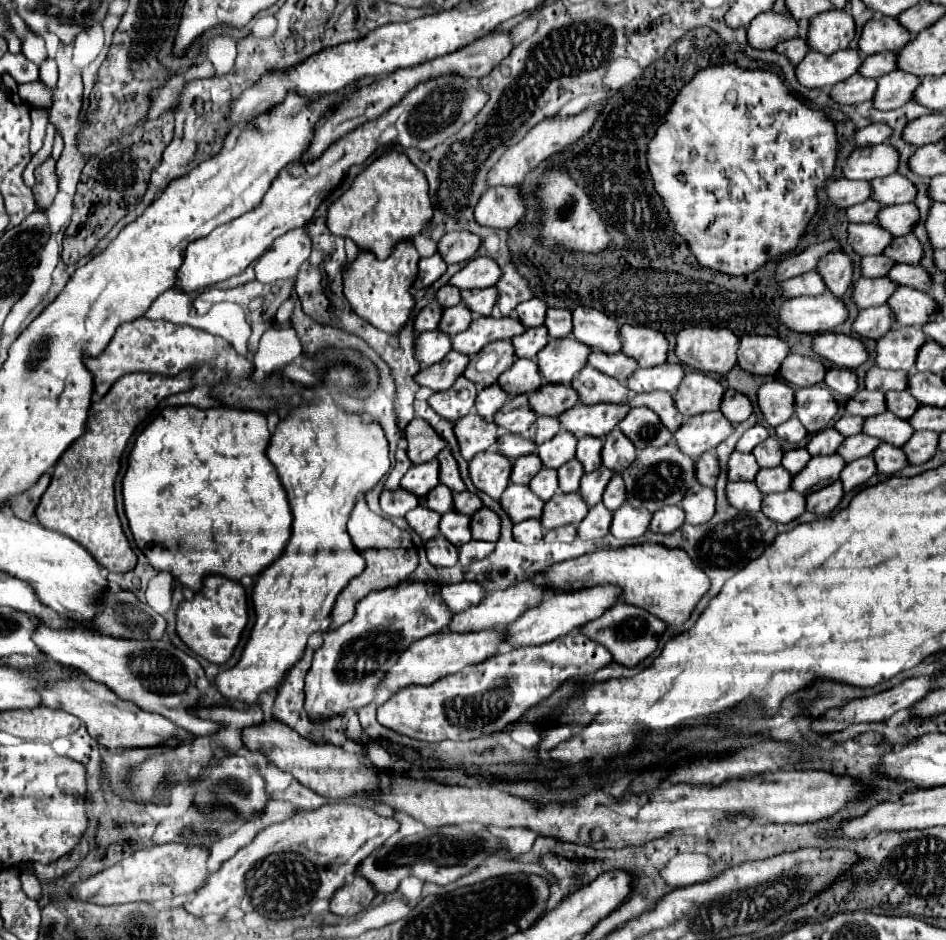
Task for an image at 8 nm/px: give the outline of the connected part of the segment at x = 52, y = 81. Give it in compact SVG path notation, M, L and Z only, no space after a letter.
M46 59L42 65L40 65L40 77L38 81L48 87L48 89L54 89L56 87L56 77L58 77L58 71L56 71L56 63L54 59Z

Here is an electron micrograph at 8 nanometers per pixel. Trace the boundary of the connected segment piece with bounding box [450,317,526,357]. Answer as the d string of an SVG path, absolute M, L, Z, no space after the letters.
M476 317L466 331L454 335L454 339L450 341L454 351L470 357L470 355L476 355L482 347L486 347L492 341L512 339L516 335L522 335L524 331L526 327L522 327L522 323L518 323L518 319L512 319L512 317L502 317L502 319Z

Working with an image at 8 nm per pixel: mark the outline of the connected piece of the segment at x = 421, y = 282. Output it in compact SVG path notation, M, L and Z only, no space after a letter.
M434 253L432 257L420 259L418 263L418 275L412 283L414 289L426 289L430 287L442 273L446 271L446 263L442 263L442 257L438 253Z

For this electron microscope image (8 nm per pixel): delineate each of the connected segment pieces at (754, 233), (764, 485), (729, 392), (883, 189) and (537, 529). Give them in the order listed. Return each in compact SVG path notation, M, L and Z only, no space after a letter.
M728 63L698 71L678 93L666 123L658 127L650 141L648 167L674 229L688 241L698 263L728 271L728 275L748 275L768 259L796 247L808 221L818 211L816 191L834 171L836 147L834 123L792 97L778 75L746 71Z
M772 467L772 469L760 469L756 473L756 487L760 489L762 495L770 495L770 493L780 493L780 491L788 491L790 489L790 479L792 475L784 471L784 467Z
M726 389L722 395L722 403L720 403L720 411L724 413L724 417L738 425L742 421L746 421L752 415L752 403L746 395L734 391L734 389Z
M898 173L882 177L882 179L872 179L870 187L872 187L870 199L878 201L880 205L912 203L916 197L916 187Z
M526 519L526 521L516 523L512 527L512 537L518 543L532 545L532 543L538 543L544 537L544 531L542 531L542 525L538 523L538 519Z

